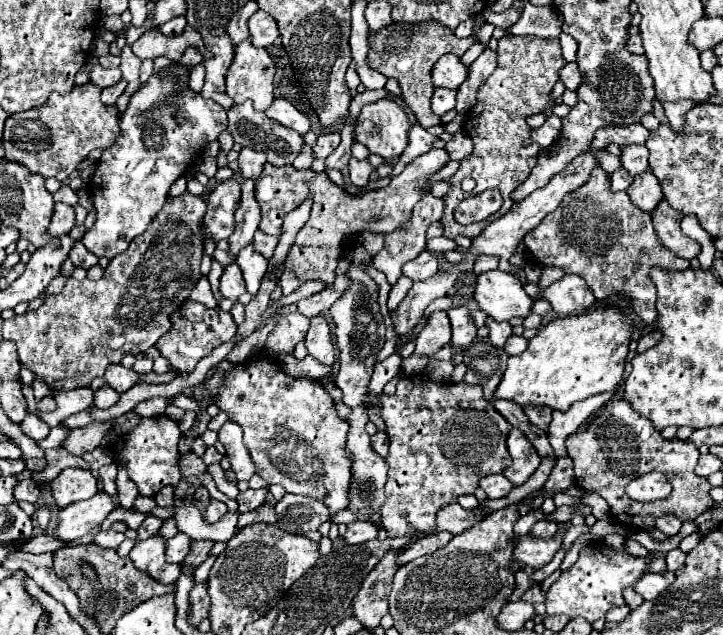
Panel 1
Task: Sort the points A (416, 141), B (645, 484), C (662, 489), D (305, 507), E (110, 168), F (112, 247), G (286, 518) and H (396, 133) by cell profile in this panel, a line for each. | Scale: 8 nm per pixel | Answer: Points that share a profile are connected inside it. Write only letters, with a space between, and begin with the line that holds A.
A
B C
D G
E F
H

